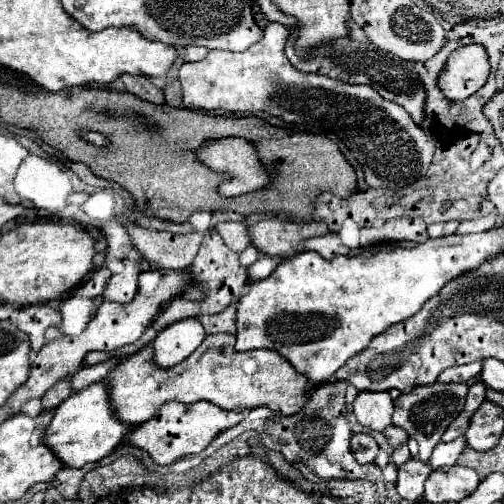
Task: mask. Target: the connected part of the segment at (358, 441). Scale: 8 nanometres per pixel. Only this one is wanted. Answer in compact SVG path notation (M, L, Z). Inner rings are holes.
M357 433L351 437L351 453L359 463L373 463L379 453L379 447L371 435Z

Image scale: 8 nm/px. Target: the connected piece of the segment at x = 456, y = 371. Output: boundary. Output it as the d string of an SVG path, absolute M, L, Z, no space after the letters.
M475 361L475 363L467 363L467 365L457 365L457 367L449 367L439 375L441 383L467 383L469 379L477 377L483 369L483 361Z

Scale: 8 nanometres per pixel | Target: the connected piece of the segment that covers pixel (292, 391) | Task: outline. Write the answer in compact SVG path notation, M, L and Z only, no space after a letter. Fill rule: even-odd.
M229 333L207 335L195 349L193 357L187 357L173 369L157 369L151 361L151 345L143 347L137 355L127 357L113 367L105 383L109 387L109 403L115 417L127 425L141 425L153 417L153 413L165 401L213 401L227 411L243 411L255 407L267 407L281 415L295 415L305 409L309 401L309 379L295 371L295 367L271 349L255 349L237 353L233 349L235 337Z

